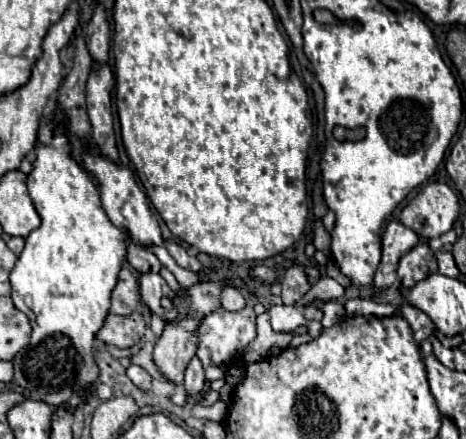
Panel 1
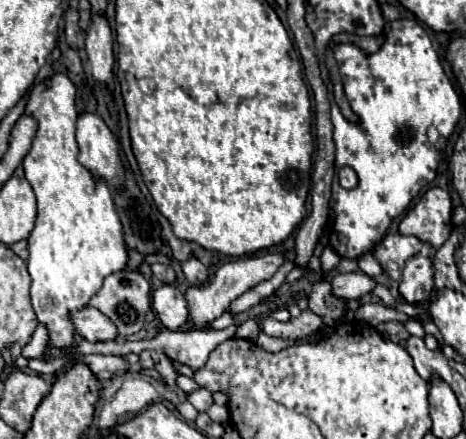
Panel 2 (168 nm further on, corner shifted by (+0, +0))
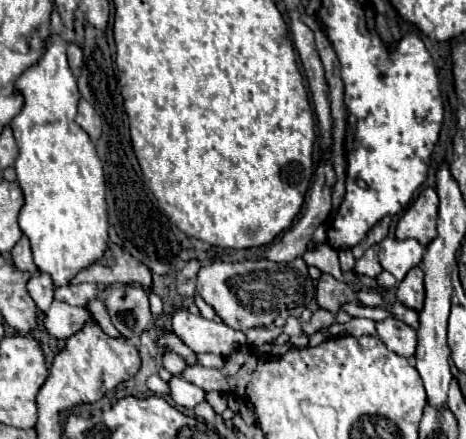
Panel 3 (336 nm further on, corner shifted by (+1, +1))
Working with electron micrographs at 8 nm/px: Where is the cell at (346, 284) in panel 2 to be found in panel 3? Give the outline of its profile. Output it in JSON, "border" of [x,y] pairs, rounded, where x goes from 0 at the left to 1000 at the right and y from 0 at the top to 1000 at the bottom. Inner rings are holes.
{"border":[[[809,560],[792,565],[792,569],[779,579],[779,588],[766,592],[758,620],[762,620],[762,624],[775,624],[775,629],[792,629],[792,633],[809,633],[809,629],[822,620],[822,610],[818,610],[818,601],[813,601],[813,592],[809,592]]]}

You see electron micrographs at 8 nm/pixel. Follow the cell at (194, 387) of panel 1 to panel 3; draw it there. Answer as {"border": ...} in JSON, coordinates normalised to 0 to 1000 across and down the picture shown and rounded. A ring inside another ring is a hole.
{"border":[[[354,797],[350,802],[350,834],[376,852],[376,856],[388,856],[388,847],[397,843],[401,825],[393,825],[393,815],[384,815],[384,806],[376,806],[371,797]]]}

